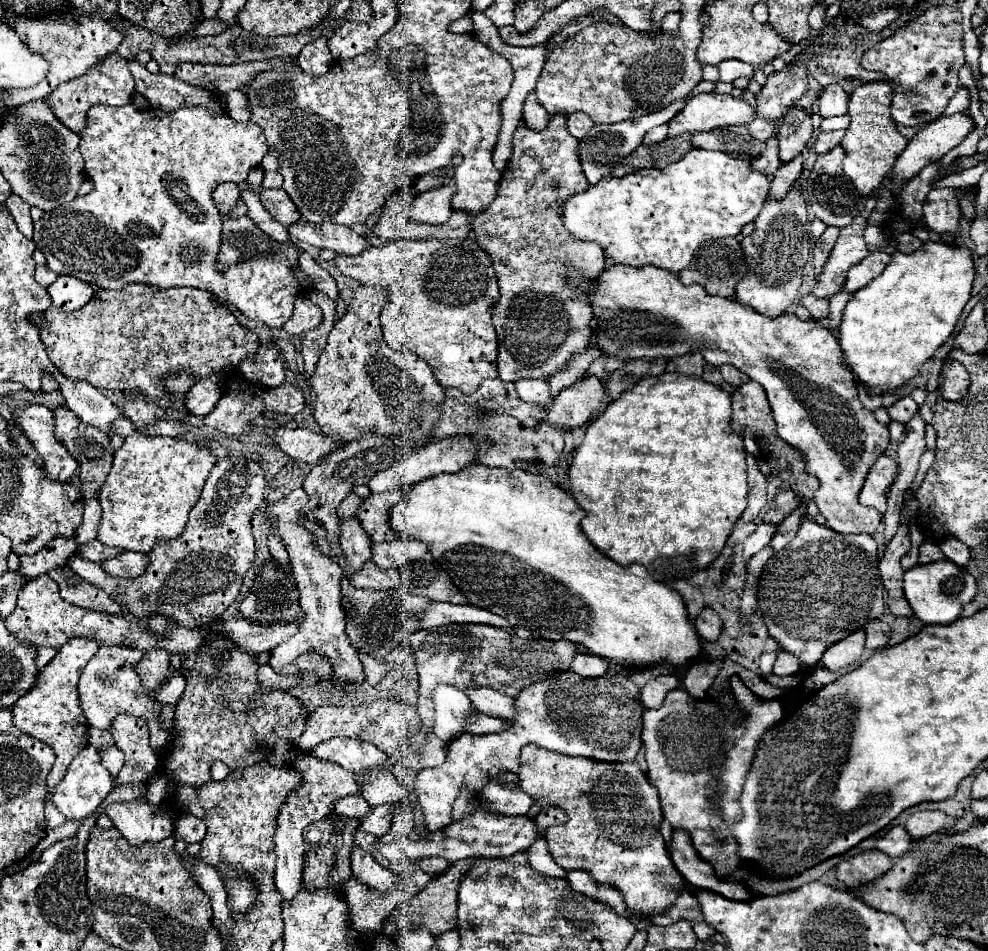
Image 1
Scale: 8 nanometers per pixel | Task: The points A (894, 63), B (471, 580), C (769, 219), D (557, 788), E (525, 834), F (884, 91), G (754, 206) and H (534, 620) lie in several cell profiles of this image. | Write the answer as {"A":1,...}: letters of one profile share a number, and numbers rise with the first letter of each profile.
{"A":1,"B":2,"C":3,"D":4,"E":5,"F":6,"G":7,"H":2}

